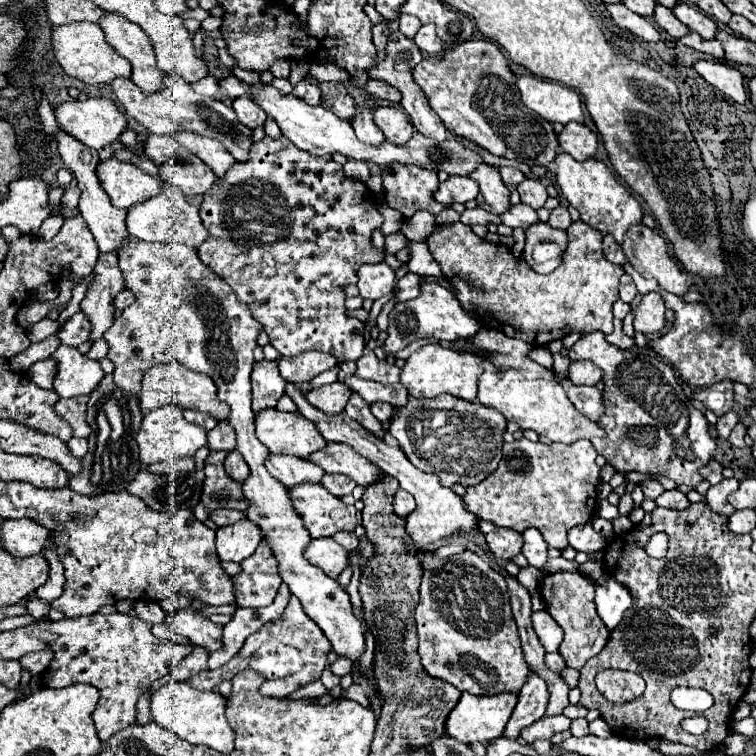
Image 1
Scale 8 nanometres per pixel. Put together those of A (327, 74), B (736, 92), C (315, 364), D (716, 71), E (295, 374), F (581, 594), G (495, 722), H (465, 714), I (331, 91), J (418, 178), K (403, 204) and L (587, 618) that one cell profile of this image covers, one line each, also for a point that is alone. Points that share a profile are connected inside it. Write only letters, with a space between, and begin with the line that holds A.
A
B D
C E
F L
G H
I
J K

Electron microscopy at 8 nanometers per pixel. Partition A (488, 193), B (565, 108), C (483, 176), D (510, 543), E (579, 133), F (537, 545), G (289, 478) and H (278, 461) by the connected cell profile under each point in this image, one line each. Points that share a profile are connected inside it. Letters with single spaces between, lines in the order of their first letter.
A C
B
D
E
F
G H

